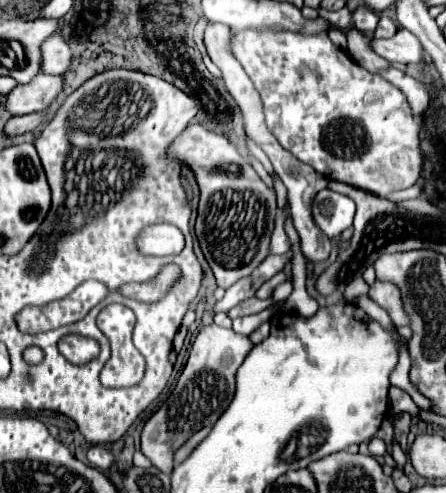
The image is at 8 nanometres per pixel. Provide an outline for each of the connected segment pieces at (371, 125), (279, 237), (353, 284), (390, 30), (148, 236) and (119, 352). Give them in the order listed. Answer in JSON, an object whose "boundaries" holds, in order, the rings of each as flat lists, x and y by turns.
{"boundaries":[[[248,29,234,35,232,51,262,97,268,129,294,157,308,163,328,179,370,191,380,197,408,189,420,179,424,167,420,127,412,117,412,109,404,93,380,75,358,67,346,51,328,39,326,33,304,37,300,33,256,33]],[[280,213,276,217,276,227,274,227,272,241,270,241,270,253,272,255,284,255,286,251,290,251,290,241,288,241,286,231,284,231,284,213]],[[356,277,354,281,350,281,350,285,346,287,346,291,344,291,344,297,348,299,348,301,356,301,356,297,358,295,362,295,362,293,368,293,368,283,364,281,364,277]],[[380,17,378,27,374,31,374,37,376,39,382,39,382,37,388,39,388,37,394,37,394,33,396,33,396,23,390,17]],[[157,224,144,229,138,245,144,255,174,255,183,249,183,235,173,225]],[[108,305,98,315,98,327,110,339,110,345,112,345,112,357,108,359,108,363,104,365,104,369,100,373,100,383,104,387,112,387,112,389,134,387,144,377,146,361,140,355,140,351,136,351,134,345,132,345,132,327,134,327,134,321,136,321,136,317,134,317,132,309,124,307,124,305]]]}

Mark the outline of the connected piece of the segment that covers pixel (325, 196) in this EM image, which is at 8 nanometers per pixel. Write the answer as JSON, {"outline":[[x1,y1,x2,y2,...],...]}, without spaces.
{"outline":[[322,189,312,201,312,219,328,239,336,239,352,225,354,209,356,207,350,197]]}

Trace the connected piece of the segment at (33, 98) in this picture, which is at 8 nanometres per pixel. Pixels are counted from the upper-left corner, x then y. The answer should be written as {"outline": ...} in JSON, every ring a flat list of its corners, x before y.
{"outline":[[38,73,30,83,16,85,6,95,4,109,10,115,28,115,36,111,44,111,60,93,62,77]]}

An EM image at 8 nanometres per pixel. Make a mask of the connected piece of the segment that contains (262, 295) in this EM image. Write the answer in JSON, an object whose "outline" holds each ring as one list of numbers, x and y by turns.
{"outline":[[280,271,278,275,274,275,272,279,268,279,268,281,266,281,258,291,256,291,256,297,258,297,258,299,268,299,268,297,272,295,274,287,276,287,278,283,282,283,282,281,286,281,286,275]]}

